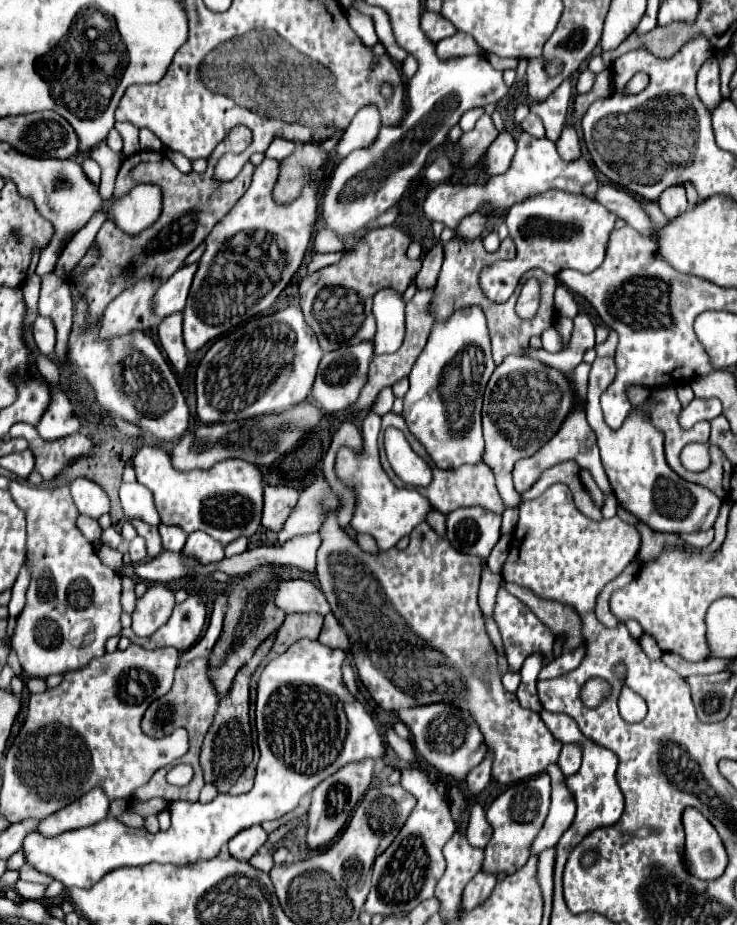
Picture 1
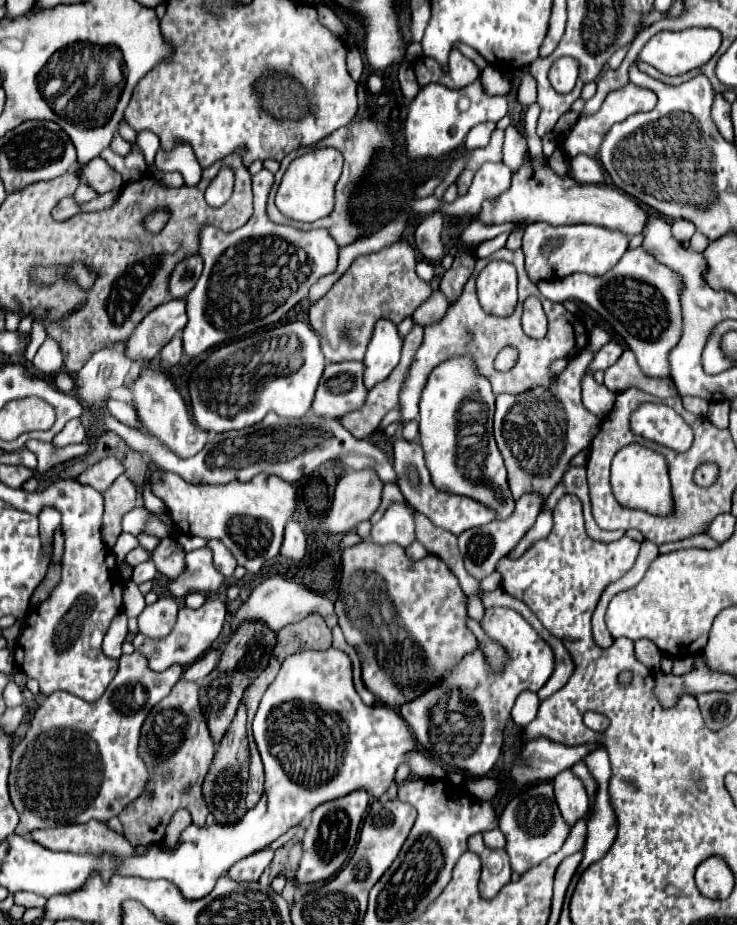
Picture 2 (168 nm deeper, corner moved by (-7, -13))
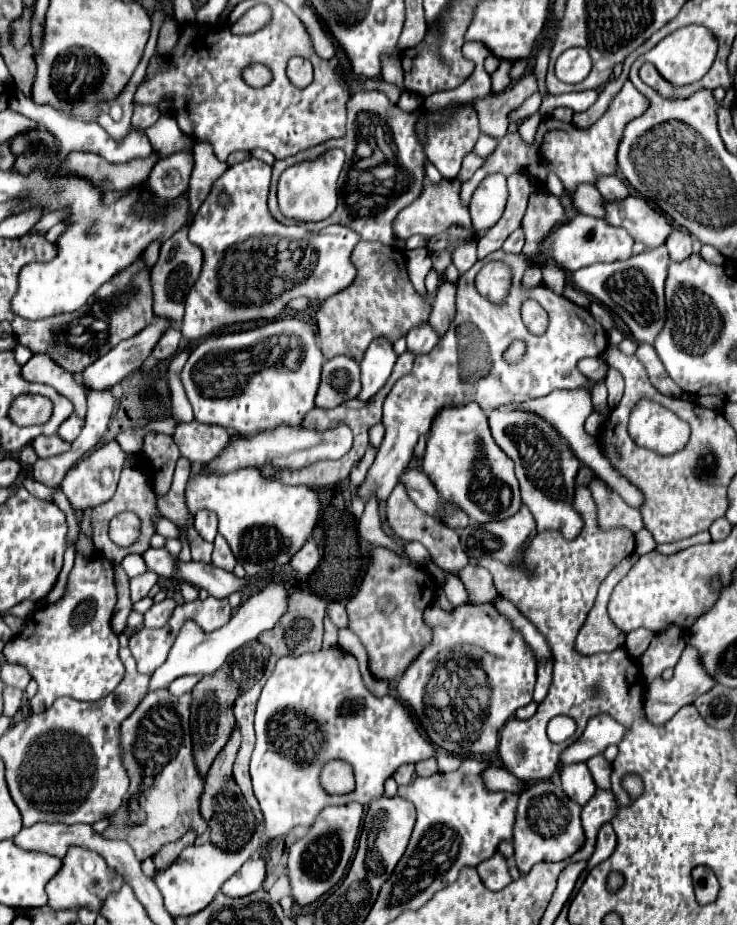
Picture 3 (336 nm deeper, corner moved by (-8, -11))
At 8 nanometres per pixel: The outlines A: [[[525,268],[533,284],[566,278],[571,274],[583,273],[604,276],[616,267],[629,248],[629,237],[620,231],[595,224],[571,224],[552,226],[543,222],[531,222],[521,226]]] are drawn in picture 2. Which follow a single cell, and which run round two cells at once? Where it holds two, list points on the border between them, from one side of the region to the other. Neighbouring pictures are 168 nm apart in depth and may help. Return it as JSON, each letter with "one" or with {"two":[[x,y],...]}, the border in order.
{"A":"one"}

